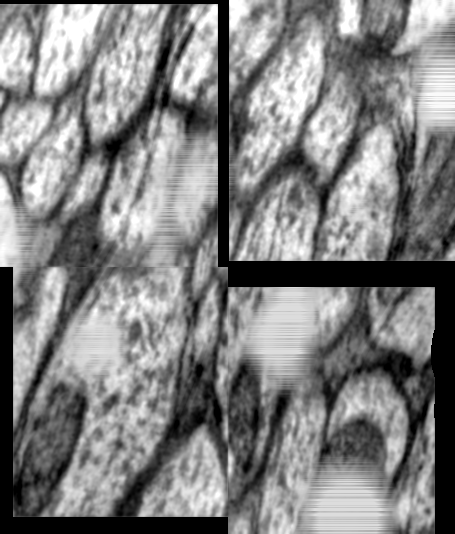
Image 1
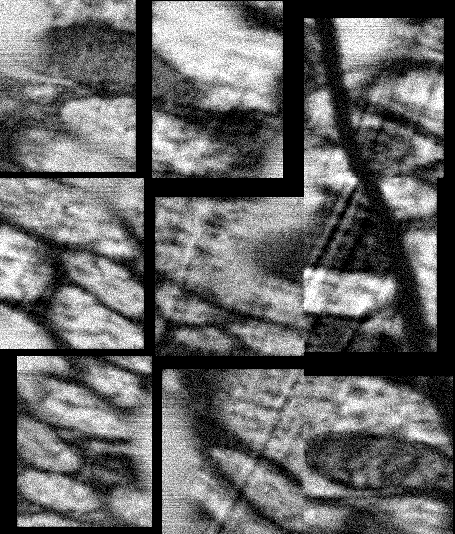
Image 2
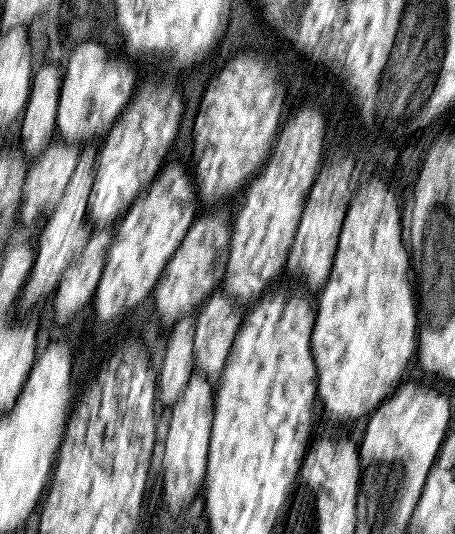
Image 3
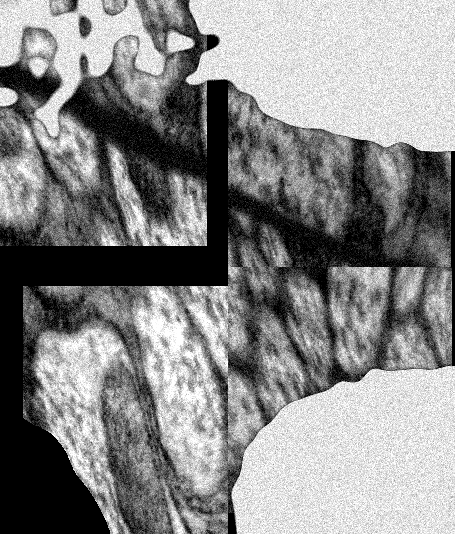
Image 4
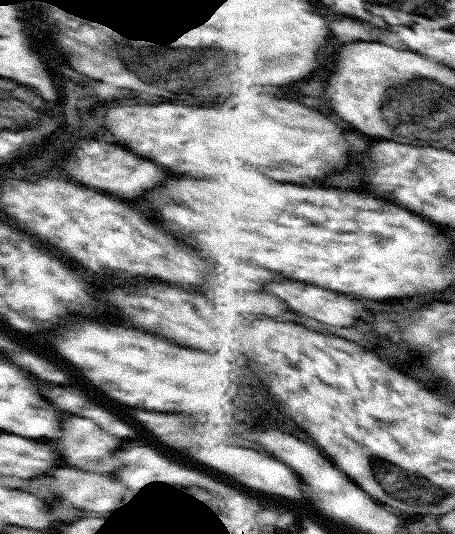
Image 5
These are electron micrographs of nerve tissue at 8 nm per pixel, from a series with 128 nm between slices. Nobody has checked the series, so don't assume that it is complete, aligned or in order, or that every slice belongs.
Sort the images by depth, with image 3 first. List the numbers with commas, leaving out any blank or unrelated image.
3, 5, 1, 4, 2

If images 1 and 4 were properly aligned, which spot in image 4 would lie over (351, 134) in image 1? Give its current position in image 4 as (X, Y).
(227, 443)

